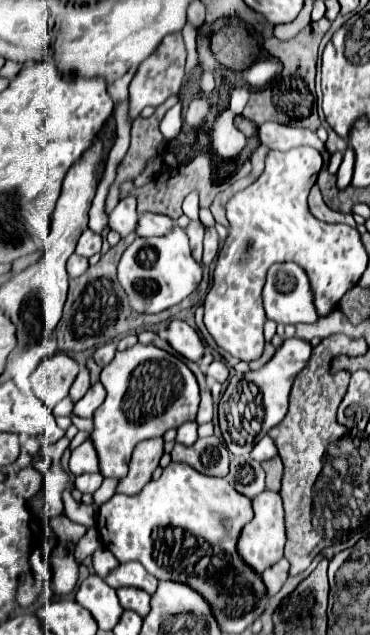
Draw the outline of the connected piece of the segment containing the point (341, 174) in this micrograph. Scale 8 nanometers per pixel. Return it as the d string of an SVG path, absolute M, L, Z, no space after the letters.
M348 148L344 154L344 160L340 164L340 170L338 170L338 188L348 188L352 182L352 174L354 174L354 158L352 156L354 156L352 148Z

